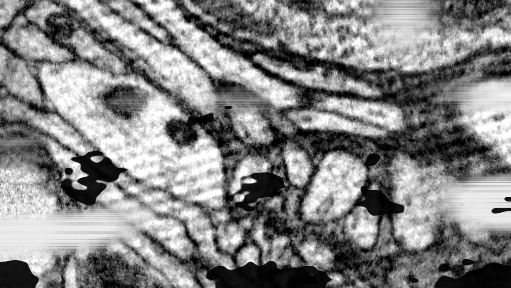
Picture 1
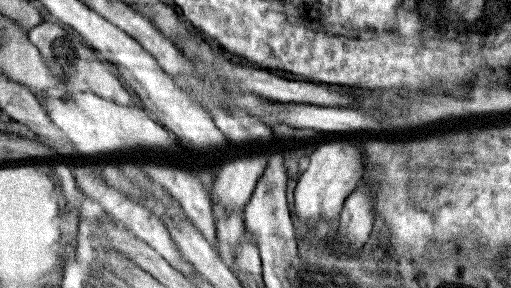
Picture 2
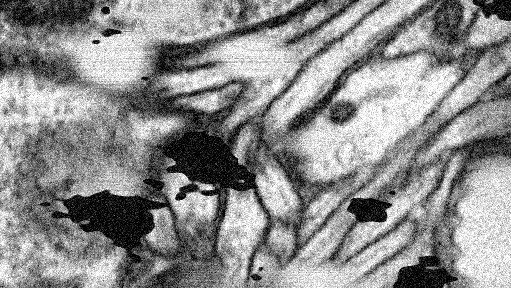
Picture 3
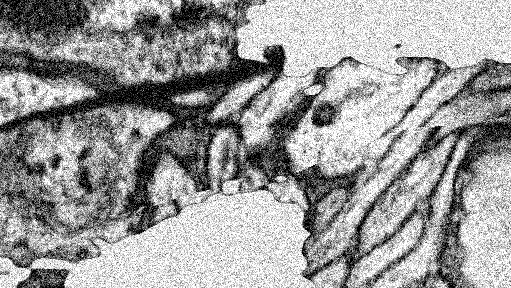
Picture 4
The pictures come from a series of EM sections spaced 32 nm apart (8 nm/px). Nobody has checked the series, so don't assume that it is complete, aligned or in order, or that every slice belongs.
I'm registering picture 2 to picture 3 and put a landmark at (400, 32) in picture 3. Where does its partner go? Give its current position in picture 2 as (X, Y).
(114, 75)

